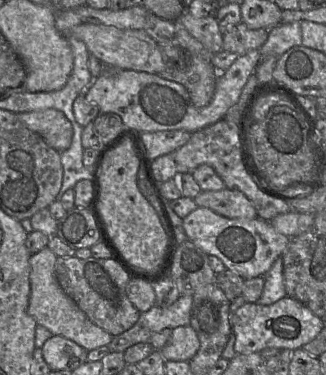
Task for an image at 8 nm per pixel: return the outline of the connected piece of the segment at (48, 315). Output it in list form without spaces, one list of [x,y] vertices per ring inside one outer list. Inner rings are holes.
[[[47,247],[30,256],[28,314],[35,319],[38,325],[44,326],[53,335],[72,340],[88,351],[106,346],[114,336],[95,325],[60,287],[55,274],[57,258]]]

